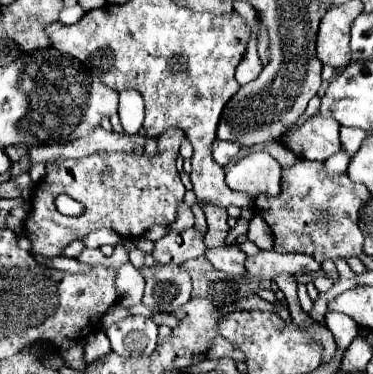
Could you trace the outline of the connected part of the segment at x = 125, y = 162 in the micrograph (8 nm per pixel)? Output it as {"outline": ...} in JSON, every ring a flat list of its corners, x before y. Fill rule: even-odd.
{"outline":[[166,129,156,143,158,153,92,153,82,159,54,159,46,163,46,177,32,193,32,211,24,223,26,237,32,241,32,251,44,257,58,257,62,249,86,237,92,229,108,227,120,237,142,237,150,225,170,225,176,219,176,207,184,197,184,185,176,169,176,157,184,133,180,129],[58,195,68,195,80,201,86,211,82,217,64,217,58,213,54,201]]}

